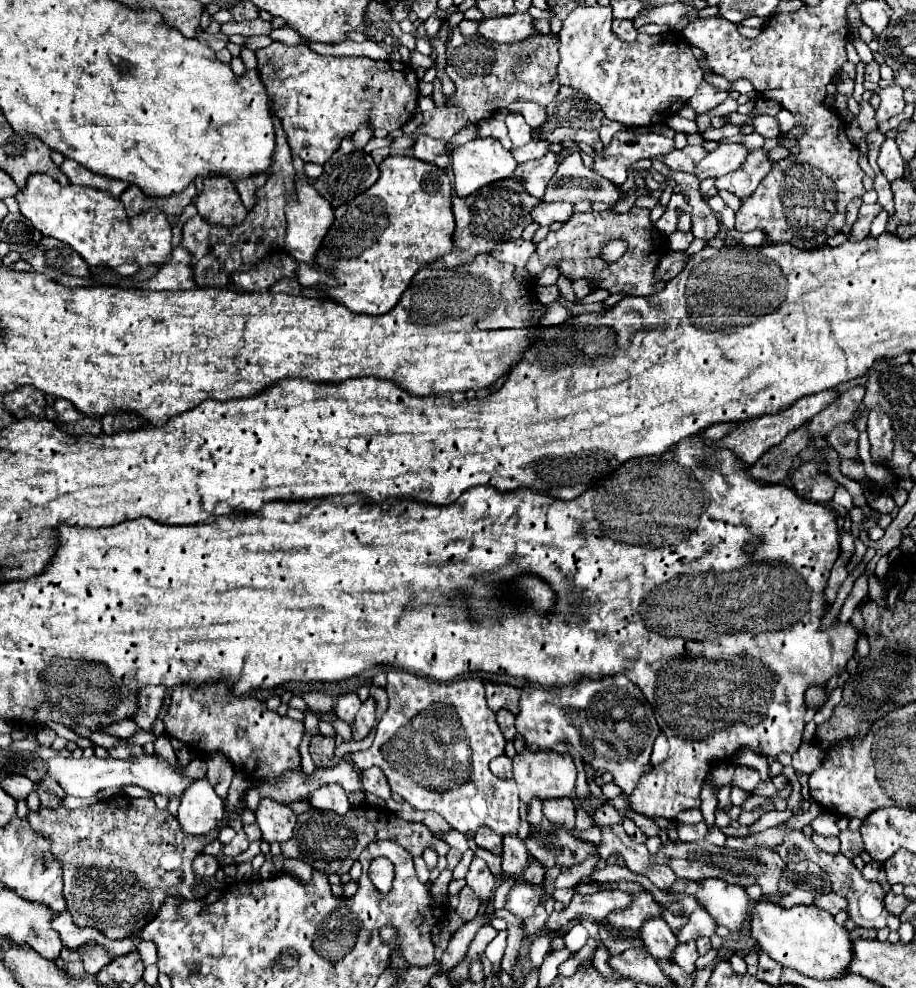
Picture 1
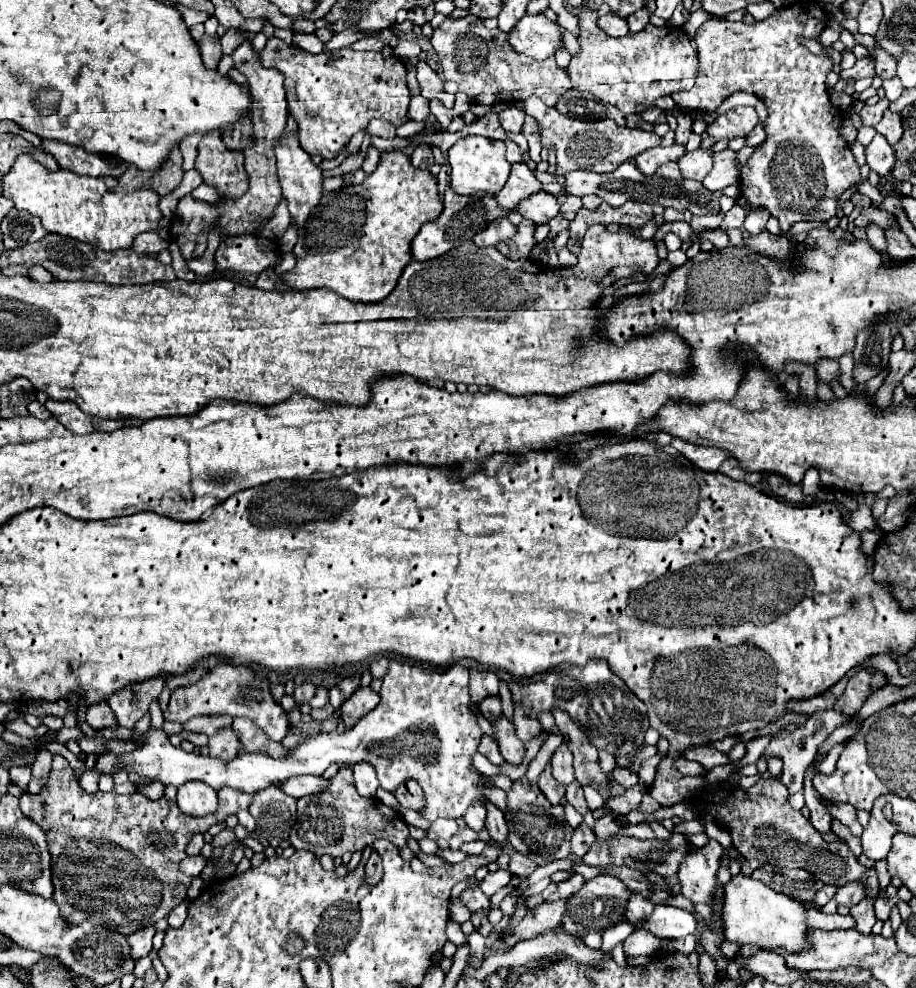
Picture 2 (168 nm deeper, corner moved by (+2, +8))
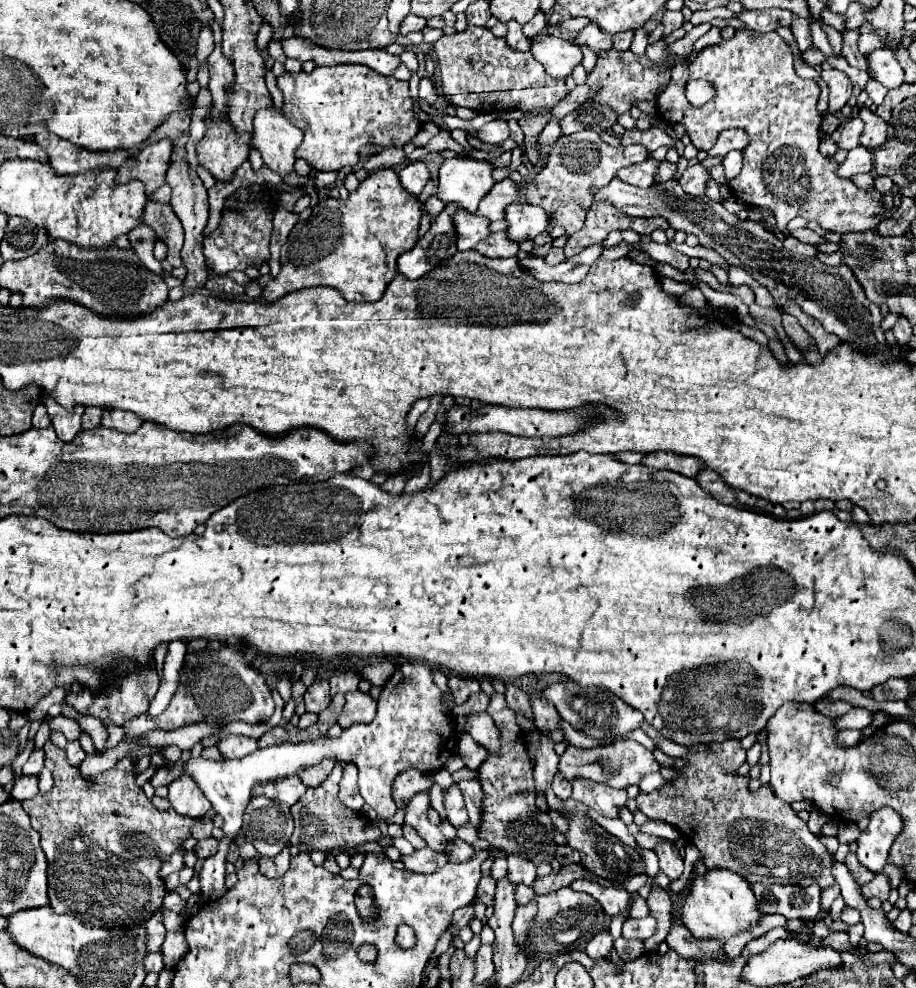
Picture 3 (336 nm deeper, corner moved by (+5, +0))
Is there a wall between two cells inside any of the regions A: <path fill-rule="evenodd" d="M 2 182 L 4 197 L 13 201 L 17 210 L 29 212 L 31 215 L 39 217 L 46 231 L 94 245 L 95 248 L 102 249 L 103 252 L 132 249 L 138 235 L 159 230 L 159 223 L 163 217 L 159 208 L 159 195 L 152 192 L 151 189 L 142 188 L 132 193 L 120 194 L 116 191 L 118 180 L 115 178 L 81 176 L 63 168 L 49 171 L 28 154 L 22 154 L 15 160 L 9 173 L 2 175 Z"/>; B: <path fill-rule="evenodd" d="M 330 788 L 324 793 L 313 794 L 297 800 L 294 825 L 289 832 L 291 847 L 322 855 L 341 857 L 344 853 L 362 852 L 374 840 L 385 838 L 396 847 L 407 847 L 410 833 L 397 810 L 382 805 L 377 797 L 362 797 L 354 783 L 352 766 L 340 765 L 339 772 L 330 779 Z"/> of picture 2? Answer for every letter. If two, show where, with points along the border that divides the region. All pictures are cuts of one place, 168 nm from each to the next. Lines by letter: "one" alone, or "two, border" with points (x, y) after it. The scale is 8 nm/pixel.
A: one
B: one

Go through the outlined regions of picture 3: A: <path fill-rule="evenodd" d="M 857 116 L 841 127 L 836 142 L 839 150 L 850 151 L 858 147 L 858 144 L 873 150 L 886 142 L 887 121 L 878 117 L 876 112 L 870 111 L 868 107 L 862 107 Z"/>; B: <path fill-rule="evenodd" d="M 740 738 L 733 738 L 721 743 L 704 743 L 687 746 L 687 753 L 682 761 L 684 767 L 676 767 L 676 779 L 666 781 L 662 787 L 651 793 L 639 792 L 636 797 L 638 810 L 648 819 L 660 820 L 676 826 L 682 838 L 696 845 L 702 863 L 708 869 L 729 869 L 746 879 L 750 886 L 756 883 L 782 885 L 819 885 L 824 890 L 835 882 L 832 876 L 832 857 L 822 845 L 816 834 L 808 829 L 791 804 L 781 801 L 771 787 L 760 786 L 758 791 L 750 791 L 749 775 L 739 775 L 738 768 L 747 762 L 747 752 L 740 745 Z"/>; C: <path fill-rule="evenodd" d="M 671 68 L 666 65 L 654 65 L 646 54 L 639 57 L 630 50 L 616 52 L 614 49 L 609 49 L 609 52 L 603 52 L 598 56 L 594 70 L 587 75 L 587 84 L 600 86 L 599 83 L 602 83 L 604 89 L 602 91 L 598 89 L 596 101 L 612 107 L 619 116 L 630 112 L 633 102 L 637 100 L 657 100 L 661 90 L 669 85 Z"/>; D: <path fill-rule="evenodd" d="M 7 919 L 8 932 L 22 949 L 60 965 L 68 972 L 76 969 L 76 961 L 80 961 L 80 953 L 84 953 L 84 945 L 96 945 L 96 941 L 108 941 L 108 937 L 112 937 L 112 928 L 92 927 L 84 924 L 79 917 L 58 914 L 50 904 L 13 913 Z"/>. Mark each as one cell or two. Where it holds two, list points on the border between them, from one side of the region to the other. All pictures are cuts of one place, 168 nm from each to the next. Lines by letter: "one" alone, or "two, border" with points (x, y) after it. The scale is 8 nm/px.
A: two, border (857, 117), (862, 121), (859, 143)
B: one
C: one
D: one

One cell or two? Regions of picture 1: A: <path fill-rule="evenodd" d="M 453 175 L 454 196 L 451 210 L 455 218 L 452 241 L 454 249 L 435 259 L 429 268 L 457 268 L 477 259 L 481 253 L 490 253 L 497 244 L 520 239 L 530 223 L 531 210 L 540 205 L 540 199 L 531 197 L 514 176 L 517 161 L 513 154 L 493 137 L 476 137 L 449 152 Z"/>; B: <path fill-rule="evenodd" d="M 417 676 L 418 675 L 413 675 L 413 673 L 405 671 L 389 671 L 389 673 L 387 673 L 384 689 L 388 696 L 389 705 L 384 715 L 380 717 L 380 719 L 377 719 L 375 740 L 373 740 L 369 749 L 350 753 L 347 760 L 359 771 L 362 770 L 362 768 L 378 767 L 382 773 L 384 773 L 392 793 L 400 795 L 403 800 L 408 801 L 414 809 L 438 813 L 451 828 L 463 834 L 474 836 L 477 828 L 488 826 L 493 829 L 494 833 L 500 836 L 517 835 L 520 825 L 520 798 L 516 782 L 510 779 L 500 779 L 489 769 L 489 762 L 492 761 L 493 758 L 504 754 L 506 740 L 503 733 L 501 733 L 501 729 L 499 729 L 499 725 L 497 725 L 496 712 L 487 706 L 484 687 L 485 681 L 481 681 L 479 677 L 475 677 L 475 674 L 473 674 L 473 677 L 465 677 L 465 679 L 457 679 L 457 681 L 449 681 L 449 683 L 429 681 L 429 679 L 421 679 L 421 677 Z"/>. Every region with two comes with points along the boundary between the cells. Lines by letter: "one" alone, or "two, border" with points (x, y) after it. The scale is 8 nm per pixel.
A: two, border (513, 176), (483, 185), (466, 196), (454, 195)
B: one

